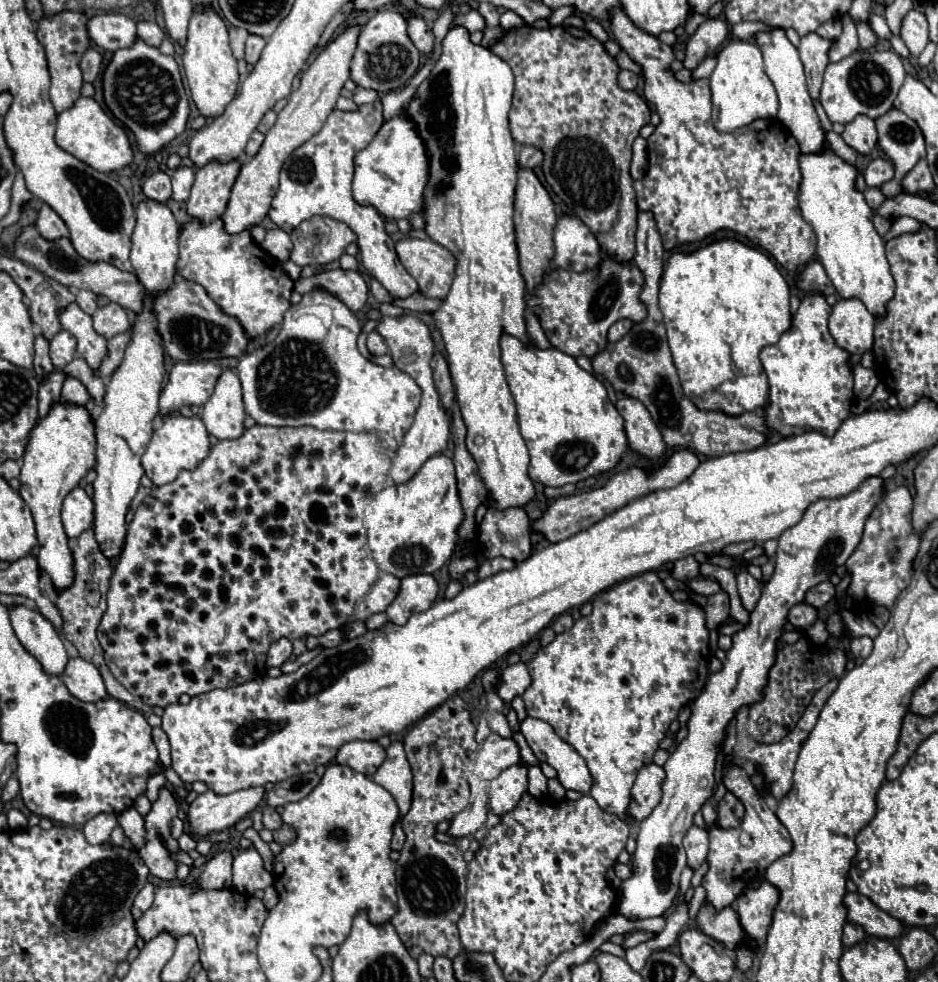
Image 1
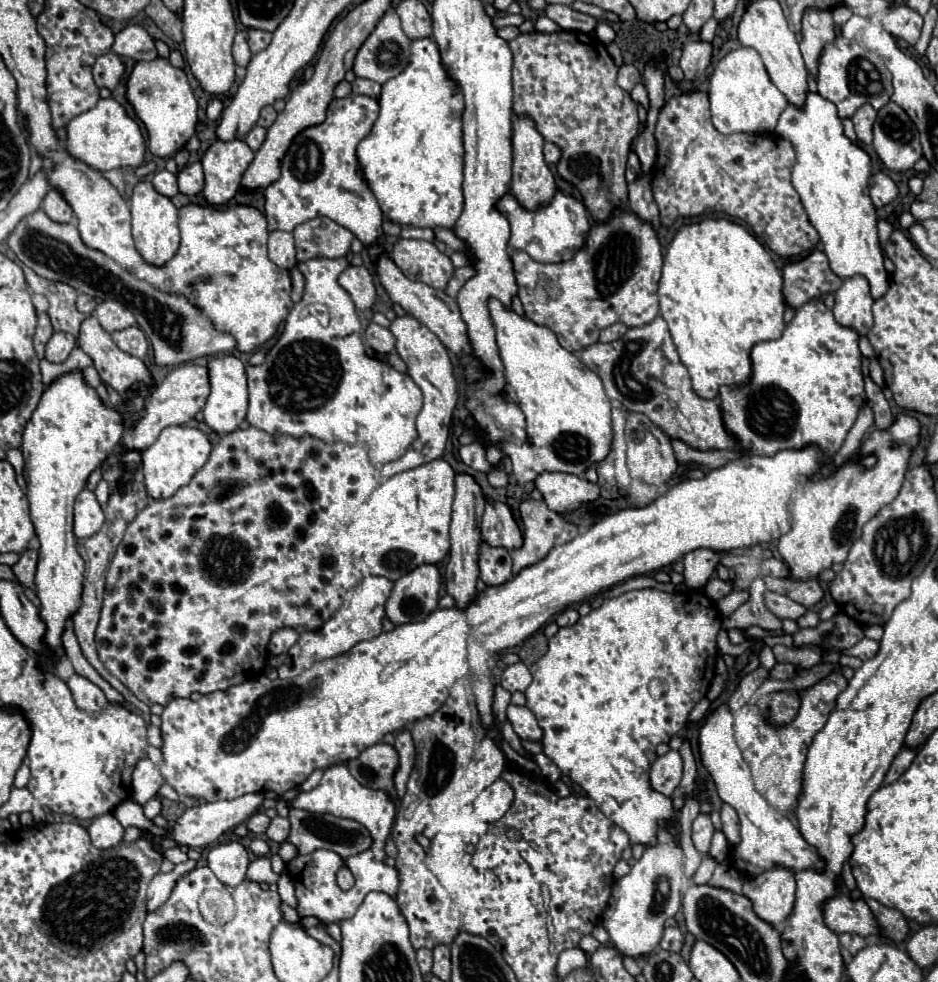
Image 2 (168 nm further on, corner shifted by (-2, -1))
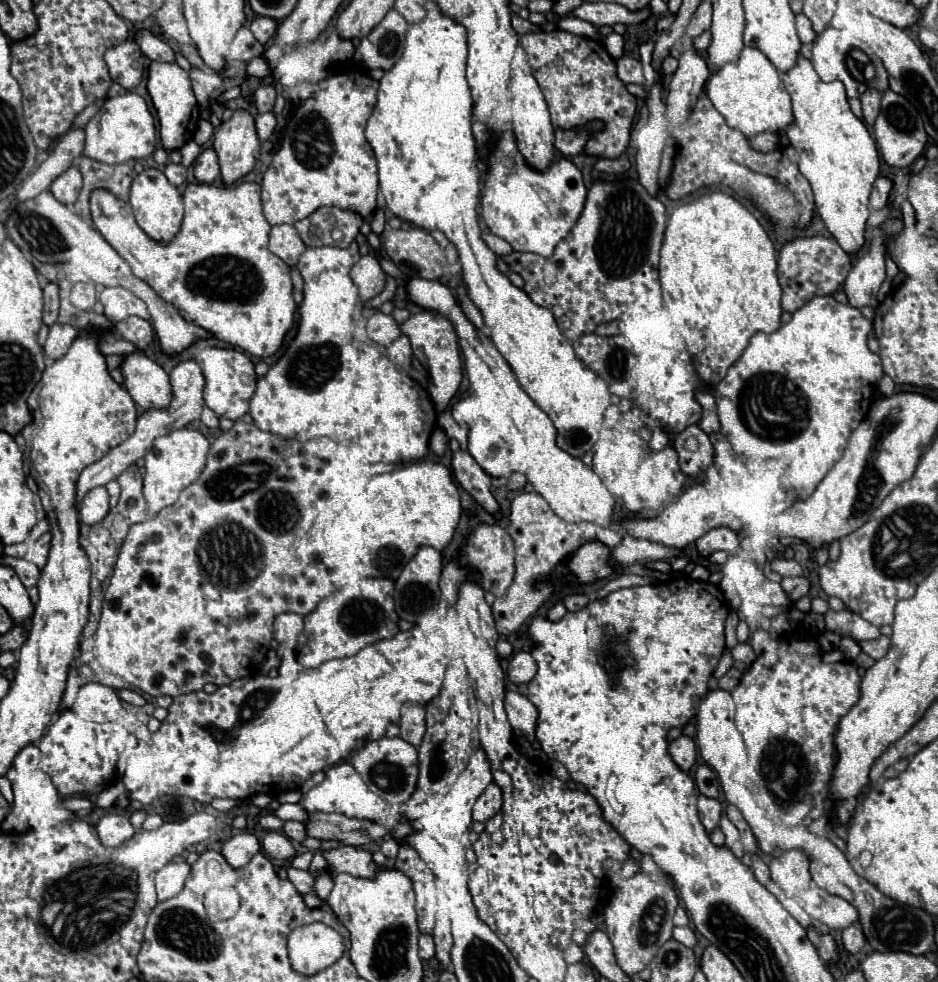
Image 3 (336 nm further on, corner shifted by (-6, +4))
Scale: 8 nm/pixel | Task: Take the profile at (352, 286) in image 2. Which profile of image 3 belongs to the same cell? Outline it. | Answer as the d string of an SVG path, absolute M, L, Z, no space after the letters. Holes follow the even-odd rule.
M374 255L362 257L352 267L350 277L358 285L360 297L364 301L370 301L372 297L376 297L384 289L384 281L386 281L386 273L382 271L382 267L380 267L380 263L378 263L378 259Z

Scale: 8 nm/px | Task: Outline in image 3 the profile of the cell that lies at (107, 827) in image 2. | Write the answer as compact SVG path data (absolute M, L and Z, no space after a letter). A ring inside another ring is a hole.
M118 811L106 813L98 821L96 829L98 829L98 837L104 847L118 847L120 843L128 841L134 835L134 827L132 827L128 815L118 813Z

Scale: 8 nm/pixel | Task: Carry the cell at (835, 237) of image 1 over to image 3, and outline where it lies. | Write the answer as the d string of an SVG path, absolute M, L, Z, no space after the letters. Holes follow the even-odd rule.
M800 57L798 63L790 71L780 73L780 79L782 79L786 91L792 97L794 121L784 129L784 135L788 137L790 145L796 151L800 151L798 169L812 185L812 193L814 193L814 199L816 199L816 211L822 217L826 229L830 231L830 235L836 239L836 243L848 255L854 255L866 243L864 235L866 235L866 221L868 221L868 215L870 215L868 199L870 199L872 185L874 185L874 181L880 173L878 147L876 147L874 139L870 137L866 125L850 111L846 91L844 91L844 85L840 81L832 81L832 83L820 81L812 63L804 57Z

